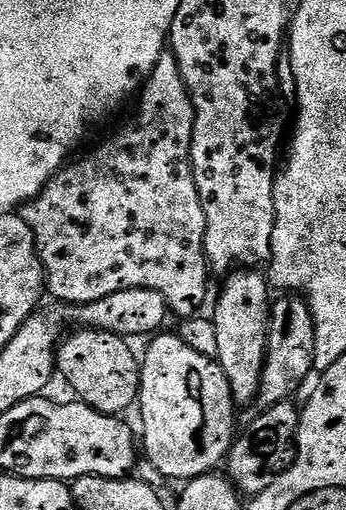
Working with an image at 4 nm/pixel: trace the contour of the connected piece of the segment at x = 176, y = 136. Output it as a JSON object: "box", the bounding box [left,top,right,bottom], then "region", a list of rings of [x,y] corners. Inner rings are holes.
{"box":[20,53,208,320],"region":[[[163,53],[156,69],[143,83],[136,102],[138,102],[138,112],[135,113],[134,120],[127,127],[120,128],[107,143],[100,144],[91,155],[67,162],[61,171],[56,172],[50,178],[48,185],[35,199],[22,204],[20,214],[24,222],[32,229],[34,244],[38,246],[38,258],[42,260],[42,270],[46,273],[46,287],[49,294],[51,291],[55,295],[55,300],[64,303],[91,303],[124,289],[156,289],[156,293],[164,297],[171,312],[175,316],[178,314],[179,320],[189,319],[197,316],[201,312],[198,310],[206,303],[206,275],[208,276],[208,264],[204,253],[206,222],[204,221],[204,209],[200,205],[200,193],[196,193],[194,167],[190,164],[190,150],[194,140],[194,106],[188,89],[184,85],[180,65],[173,53]]]}

